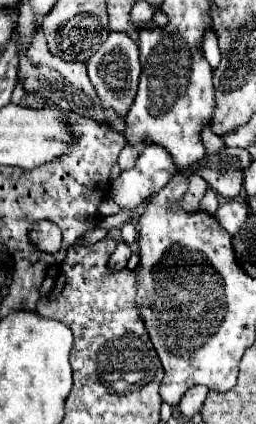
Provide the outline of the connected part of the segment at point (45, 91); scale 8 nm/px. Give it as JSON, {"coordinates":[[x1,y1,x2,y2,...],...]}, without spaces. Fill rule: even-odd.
{"coordinates":[[37,25,37,35,33,39,33,45,29,49,23,49,21,51,21,61,19,61,19,79,23,81,23,87,25,91,33,93,41,93,43,97,55,101,59,107,63,109,69,109,69,111,75,111,83,117,91,117,93,121,97,123,103,123,105,127,117,131,117,133,125,133,125,119,117,115,115,109,111,107,103,107,95,87,91,85,89,81,89,75,87,75,87,69,83,63,67,63,59,57,53,57,49,51,47,51,47,41,41,33,41,25]]}

